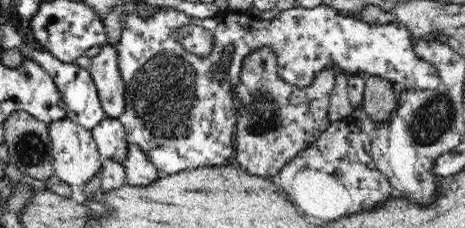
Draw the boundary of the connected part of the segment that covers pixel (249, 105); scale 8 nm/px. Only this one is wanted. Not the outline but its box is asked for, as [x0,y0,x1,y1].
[235,47,336,177]

